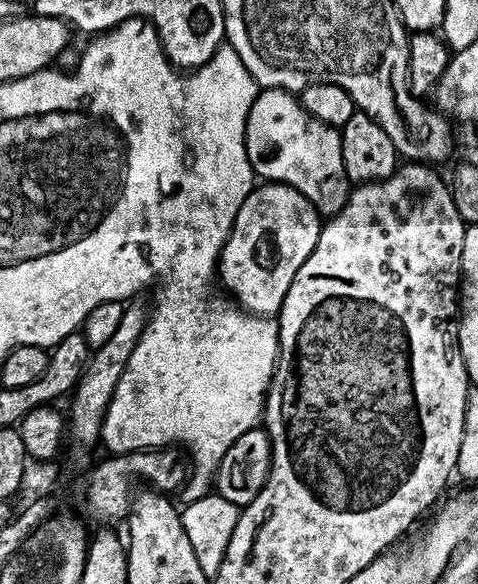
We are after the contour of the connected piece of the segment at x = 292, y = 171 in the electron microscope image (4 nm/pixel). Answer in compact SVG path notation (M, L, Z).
M262 89L251 104L251 112L247 112L247 128L245 129L245 147L247 160L251 160L251 168L258 179L265 182L282 182L295 188L317 209L322 216L338 214L347 204L351 183L343 168L343 144L341 132L336 126L323 124L315 120L311 112L303 108L300 97L287 90Z

